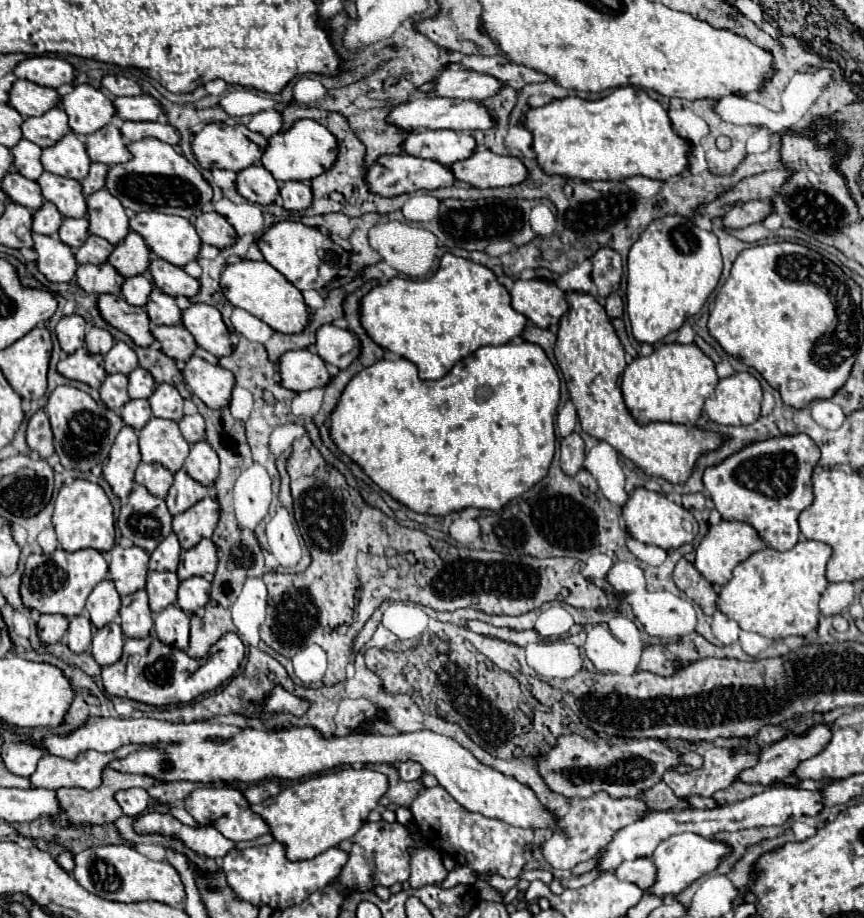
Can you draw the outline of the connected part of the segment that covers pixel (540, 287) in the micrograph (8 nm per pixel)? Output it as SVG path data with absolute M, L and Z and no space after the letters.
M516 279L512 291L512 307L544 329L556 329L566 313L566 293L544 279Z

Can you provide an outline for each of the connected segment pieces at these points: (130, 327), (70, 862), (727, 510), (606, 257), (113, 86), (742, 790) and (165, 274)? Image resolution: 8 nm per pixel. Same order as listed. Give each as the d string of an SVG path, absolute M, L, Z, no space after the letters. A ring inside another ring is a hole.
M100 295L98 309L102 317L122 333L130 335L132 341L140 347L150 347L156 339L150 329L150 319L142 307L126 303L122 295Z
M68 849L60 851L60 853L56 855L56 863L58 863L66 873L72 875L72 871L74 871L74 853L68 851Z
M808 435L768 439L734 453L718 467L708 467L704 487L722 519L750 523L766 547L788 551L798 543L798 515L812 505L812 471L818 459L820 449Z
M600 247L592 261L592 281L598 289L598 295L606 297L610 291L616 291L622 277L622 259L610 247Z
M106 75L102 79L102 87L110 91L114 97L124 97L124 95L142 95L142 89L136 81L124 77L124 75Z
M738 781L734 785L730 785L726 791L716 791L712 797L718 799L718 801L742 801L742 799L748 799L752 795L758 795L762 791L768 791L772 785L758 785L758 783L744 783L744 781Z
M156 255L150 257L150 273L152 281L158 289L162 289L166 295L172 297L194 297L200 291L200 281L188 275L182 267L176 267Z

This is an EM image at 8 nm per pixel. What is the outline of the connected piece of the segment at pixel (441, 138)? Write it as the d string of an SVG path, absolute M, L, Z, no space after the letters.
M422 129L410 131L404 139L404 153L434 159L444 165L464 161L474 155L476 141L468 131L450 131L450 129Z

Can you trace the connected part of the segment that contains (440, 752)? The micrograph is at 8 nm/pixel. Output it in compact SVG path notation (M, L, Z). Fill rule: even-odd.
M90 719L86 727L64 735L42 739L40 743L48 753L74 759L80 751L116 751L122 745L134 743L158 743L166 741L170 747L158 751L136 751L122 761L110 763L112 769L126 773L140 773L156 777L164 783L168 781L200 781L200 783L220 783L220 781L242 781L256 783L264 779L300 779L312 773L328 771L336 765L354 763L396 763L396 761L418 761L424 773L436 775L438 783L468 811L482 813L492 819L500 819L514 827L526 829L550 829L564 833L560 817L546 809L536 793L514 777L502 775L492 767L486 767L454 739L438 735L434 731L400 733L400 735L350 735L350 737L322 737L312 727L292 727L286 731L260 731L260 729L240 729L234 725L210 725L206 721L198 723L168 723L156 719ZM210 737L226 739L224 743L212 743Z

